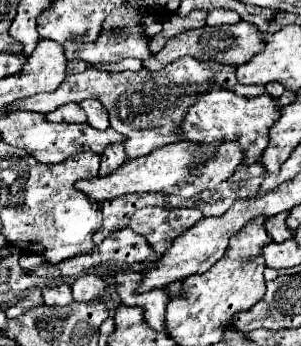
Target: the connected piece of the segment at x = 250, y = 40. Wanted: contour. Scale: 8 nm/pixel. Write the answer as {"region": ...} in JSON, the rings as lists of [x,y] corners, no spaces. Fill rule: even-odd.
{"region":[[[240,20],[238,24],[222,24],[218,28],[202,26],[198,30],[182,32],[176,38],[170,38],[168,44],[158,54],[154,54],[152,58],[148,58],[144,62],[144,66],[148,70],[162,70],[182,56],[192,56],[202,62],[218,62],[218,64],[238,66],[238,64],[246,64],[246,60],[250,60],[250,56],[256,56],[258,52],[262,52],[262,48],[264,48],[264,38],[258,32],[258,28],[254,28],[254,24],[246,24],[244,20]]]}

